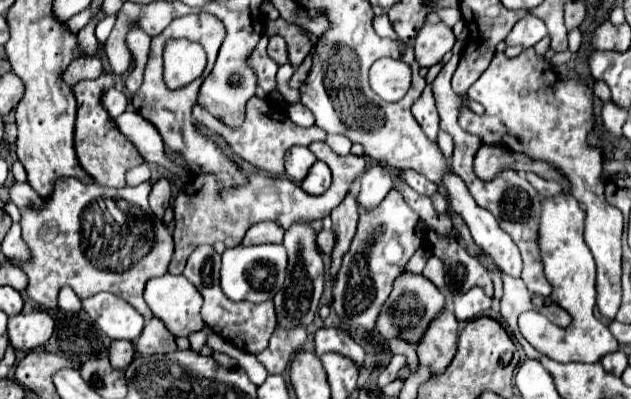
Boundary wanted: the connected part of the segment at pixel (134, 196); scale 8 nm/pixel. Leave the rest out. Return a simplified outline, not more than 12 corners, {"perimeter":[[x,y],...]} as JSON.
{"perimeter":[[60,176],[22,208],[28,296],[142,292],[174,240],[152,182]]}

